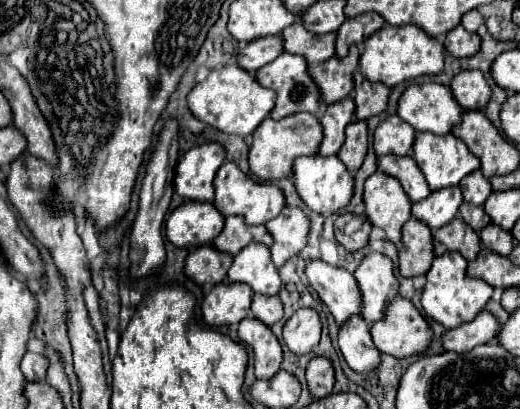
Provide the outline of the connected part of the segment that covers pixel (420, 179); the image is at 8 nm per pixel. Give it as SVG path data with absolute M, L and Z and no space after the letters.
M395 154L379 156L377 166L381 172L395 176L413 202L419 202L431 194L423 172L419 170L419 166L411 156L395 156Z

